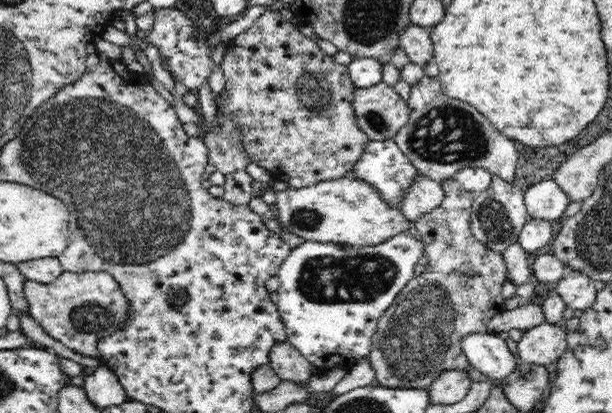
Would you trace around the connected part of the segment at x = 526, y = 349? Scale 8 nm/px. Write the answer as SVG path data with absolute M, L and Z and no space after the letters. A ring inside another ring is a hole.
M542 323L534 326L523 334L517 344L518 358L530 364L547 366L558 362L567 346L566 330L561 330L560 324Z

